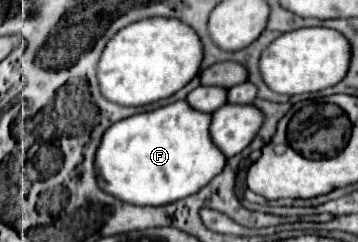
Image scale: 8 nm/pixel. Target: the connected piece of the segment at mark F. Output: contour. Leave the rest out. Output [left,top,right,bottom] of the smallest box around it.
[97,101,227,205]

